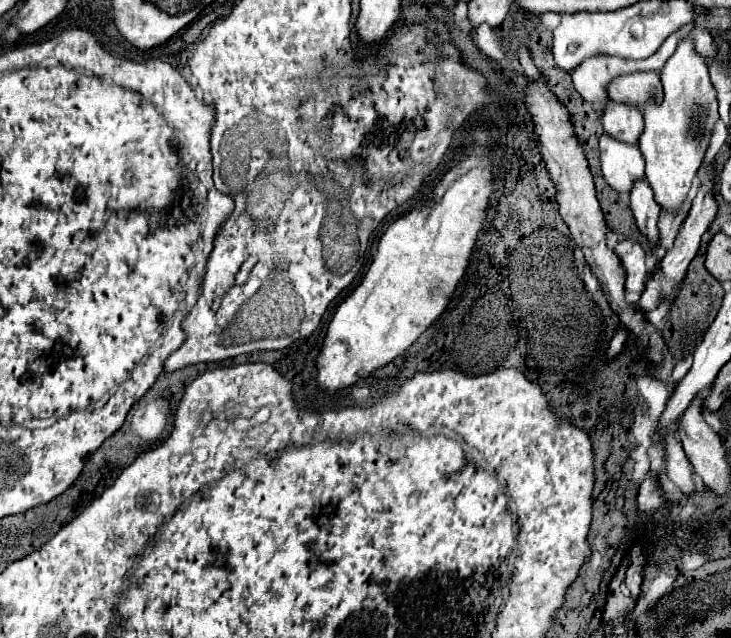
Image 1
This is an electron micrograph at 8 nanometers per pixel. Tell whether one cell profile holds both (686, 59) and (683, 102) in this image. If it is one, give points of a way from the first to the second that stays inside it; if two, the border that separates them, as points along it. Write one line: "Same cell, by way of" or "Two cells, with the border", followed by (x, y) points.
Same cell, by way of (685, 96)

